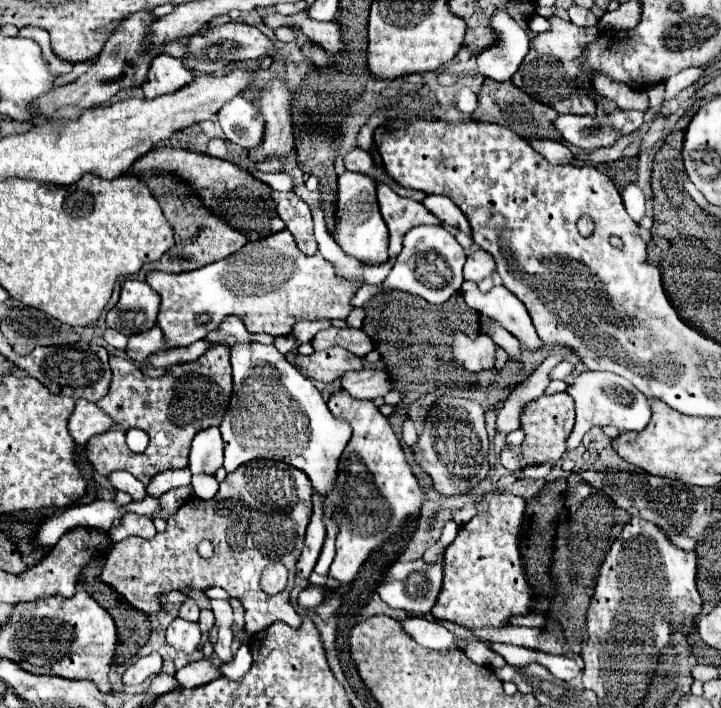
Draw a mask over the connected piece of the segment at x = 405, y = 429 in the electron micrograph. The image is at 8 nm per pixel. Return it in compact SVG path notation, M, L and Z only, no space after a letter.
M406 417L402 427L402 440L410 447L417 443L418 434L413 421Z

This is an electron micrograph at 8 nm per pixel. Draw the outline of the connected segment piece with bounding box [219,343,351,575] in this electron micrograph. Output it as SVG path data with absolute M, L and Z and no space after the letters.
M237 343L229 347L229 351L233 365L233 395L219 423L225 443L223 467L231 473L253 459L275 459L301 469L309 477L315 493L321 497L323 521L327 525L327 537L315 573L327 575L335 553L335 537L339 533L333 519L335 507L327 499L327 493L335 487L337 463L351 439L351 425L329 411L313 381L303 377L273 345Z

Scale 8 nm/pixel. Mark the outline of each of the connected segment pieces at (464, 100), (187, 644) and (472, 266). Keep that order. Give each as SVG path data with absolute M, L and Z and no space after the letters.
M461 89L457 99L457 109L461 109L463 113L473 113L477 109L477 95L469 89Z
M175 619L169 627L167 627L167 643L171 647L175 647L177 651L183 651L187 655L191 655L201 641L201 631L197 627L197 623L187 623L185 619Z
M475 249L465 263L463 275L467 281L475 281L479 283L481 279L485 279L487 275L491 275L495 271L495 261L491 259L491 255L487 255L487 251L483 249Z

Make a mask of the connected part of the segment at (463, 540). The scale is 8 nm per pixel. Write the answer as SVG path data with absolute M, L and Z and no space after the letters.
M491 491L487 507L459 527L455 541L443 559L443 621L463 627L505 627L511 615L529 613L533 591L519 555L519 529L525 513L525 499Z

